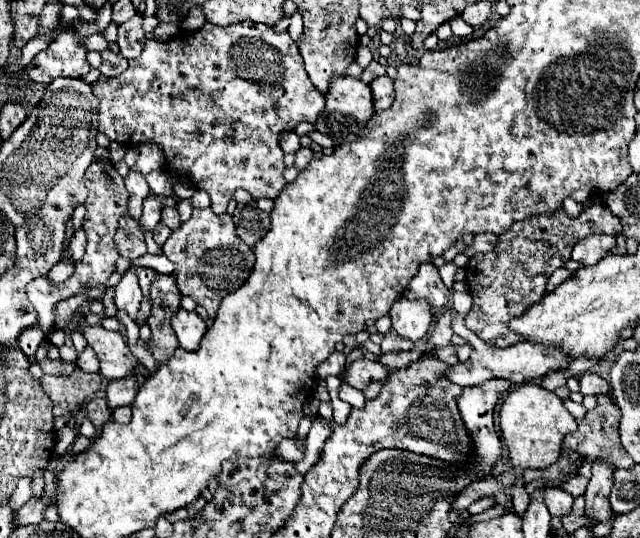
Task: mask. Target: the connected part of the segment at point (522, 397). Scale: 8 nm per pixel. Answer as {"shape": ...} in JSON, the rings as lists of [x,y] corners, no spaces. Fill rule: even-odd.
{"shape":[[[530,382],[530,384],[522,384],[520,388],[512,390],[506,396],[506,400],[500,406],[498,422],[500,422],[504,444],[508,448],[512,470],[516,472],[516,478],[512,482],[512,505],[516,514],[522,517],[530,501],[523,481],[524,470],[528,470],[528,468],[542,469],[550,466],[553,462],[555,463],[560,458],[564,436],[568,432],[576,430],[576,420],[564,408],[562,400],[556,398],[556,394]]]}

